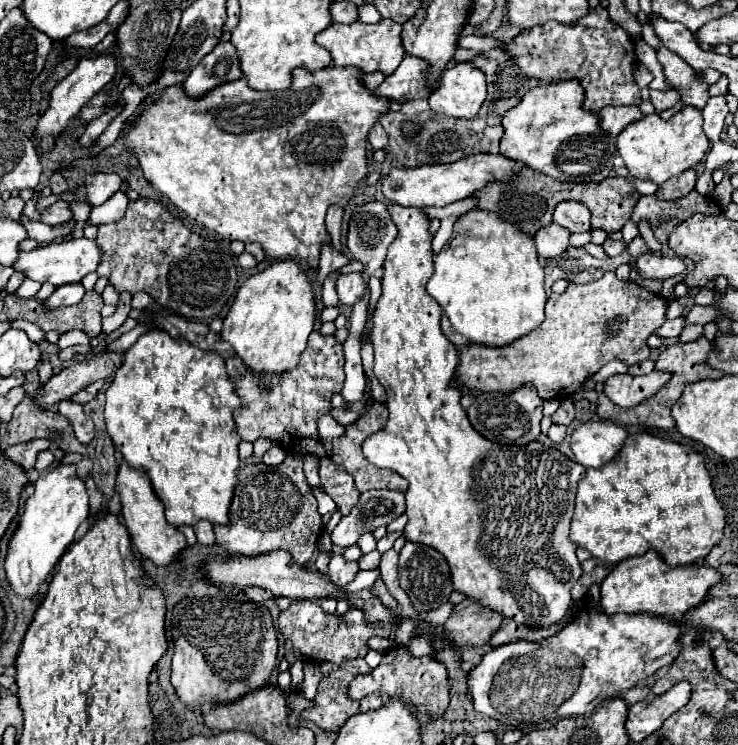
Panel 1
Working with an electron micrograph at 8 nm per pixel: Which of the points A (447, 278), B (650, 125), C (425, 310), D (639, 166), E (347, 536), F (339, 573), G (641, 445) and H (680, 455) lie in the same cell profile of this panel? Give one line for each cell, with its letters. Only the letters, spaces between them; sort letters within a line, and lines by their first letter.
A
B D
C
E
F
G H

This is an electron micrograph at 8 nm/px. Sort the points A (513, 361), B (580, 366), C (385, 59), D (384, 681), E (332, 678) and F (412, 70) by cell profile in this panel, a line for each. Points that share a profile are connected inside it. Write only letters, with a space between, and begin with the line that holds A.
A B
C
D
E
F

